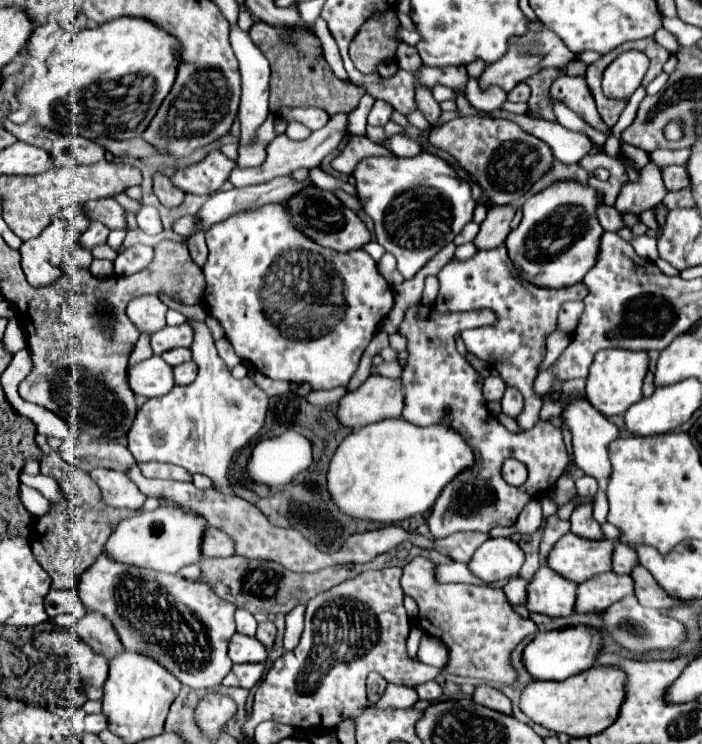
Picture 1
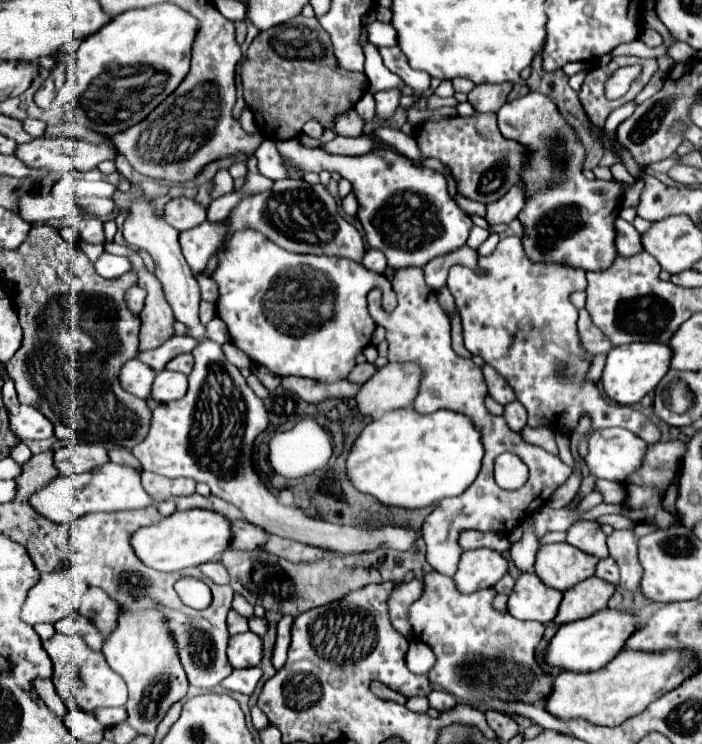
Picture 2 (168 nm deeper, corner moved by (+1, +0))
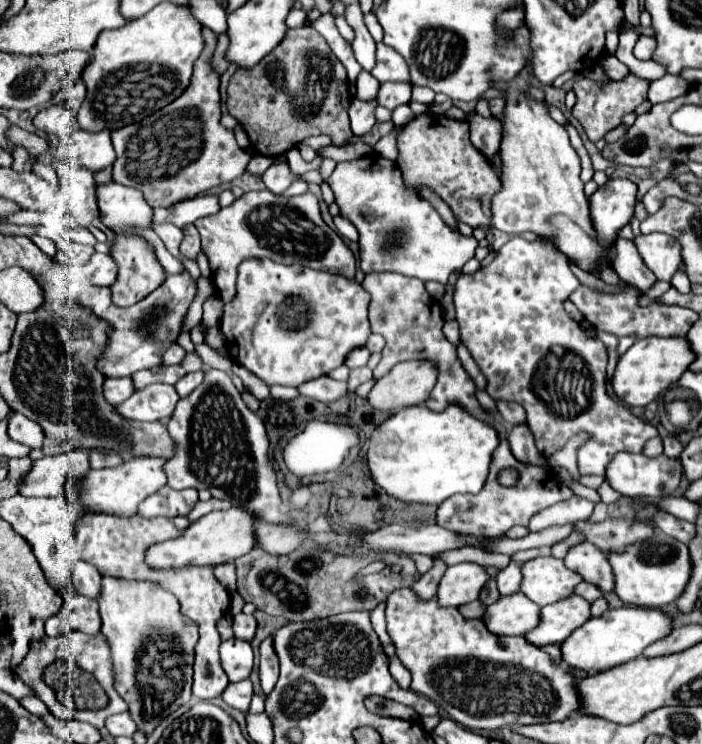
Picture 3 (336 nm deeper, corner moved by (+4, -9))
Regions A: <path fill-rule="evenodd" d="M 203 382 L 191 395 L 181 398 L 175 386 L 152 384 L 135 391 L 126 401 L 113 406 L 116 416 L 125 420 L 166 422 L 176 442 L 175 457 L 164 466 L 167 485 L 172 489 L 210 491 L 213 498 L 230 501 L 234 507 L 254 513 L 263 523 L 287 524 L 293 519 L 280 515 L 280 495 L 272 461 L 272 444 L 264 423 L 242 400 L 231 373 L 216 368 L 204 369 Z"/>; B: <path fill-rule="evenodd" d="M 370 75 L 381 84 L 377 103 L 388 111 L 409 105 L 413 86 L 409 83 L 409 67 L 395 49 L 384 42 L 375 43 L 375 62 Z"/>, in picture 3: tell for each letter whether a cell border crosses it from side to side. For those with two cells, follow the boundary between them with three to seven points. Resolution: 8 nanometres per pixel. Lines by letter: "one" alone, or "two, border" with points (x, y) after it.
A: two, border (181, 398), (175, 404), (167, 421)
B: two, border (408, 82), (387, 80), (381, 84)

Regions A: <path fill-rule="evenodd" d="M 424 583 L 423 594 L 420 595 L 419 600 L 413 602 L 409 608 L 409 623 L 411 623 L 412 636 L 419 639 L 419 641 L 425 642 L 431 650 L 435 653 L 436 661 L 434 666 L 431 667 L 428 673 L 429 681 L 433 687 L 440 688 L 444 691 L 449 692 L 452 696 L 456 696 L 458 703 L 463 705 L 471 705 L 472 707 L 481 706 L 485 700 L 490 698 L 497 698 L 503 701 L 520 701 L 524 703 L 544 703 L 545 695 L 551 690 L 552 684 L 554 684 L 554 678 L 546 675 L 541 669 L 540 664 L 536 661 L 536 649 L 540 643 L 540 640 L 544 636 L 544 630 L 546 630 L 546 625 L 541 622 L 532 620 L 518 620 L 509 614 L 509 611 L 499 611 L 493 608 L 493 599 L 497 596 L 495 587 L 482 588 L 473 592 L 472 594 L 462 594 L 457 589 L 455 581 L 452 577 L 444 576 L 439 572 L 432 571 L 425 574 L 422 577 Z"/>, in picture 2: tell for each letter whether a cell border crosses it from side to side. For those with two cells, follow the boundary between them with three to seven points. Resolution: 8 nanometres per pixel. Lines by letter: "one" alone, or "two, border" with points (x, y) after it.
A: one

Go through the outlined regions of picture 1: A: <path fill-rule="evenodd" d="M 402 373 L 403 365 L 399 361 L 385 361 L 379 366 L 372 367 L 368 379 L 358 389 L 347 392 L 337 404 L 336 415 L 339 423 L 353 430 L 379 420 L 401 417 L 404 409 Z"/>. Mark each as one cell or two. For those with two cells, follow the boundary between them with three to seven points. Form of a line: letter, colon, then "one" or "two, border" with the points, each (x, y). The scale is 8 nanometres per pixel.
A: two, border (371, 374), (384, 375), (390, 378), (400, 377)

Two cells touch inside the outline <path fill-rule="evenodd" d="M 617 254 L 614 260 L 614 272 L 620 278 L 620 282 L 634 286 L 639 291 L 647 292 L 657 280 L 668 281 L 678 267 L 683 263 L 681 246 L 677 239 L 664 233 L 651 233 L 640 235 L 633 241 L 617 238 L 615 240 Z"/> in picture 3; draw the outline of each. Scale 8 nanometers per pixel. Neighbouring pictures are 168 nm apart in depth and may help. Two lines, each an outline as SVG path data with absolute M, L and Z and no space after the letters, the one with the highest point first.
M664 233L640 235L633 240L637 253L656 280L668 281L683 263L681 246L677 239Z
M617 238L615 245L617 254L613 269L620 278L620 282L634 286L639 291L647 292L657 280L637 253L634 241Z

